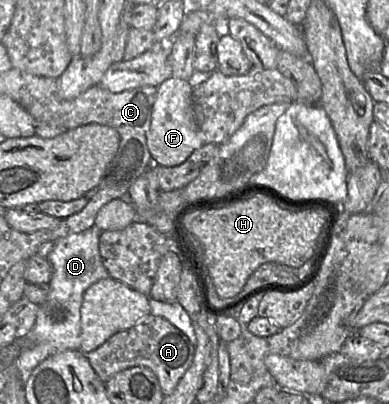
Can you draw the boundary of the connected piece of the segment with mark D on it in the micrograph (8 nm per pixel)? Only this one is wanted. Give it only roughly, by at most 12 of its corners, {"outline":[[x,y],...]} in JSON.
{"outline":[[95,225],[55,242],[49,293],[24,340],[22,382],[79,350],[85,291],[110,277]]}

